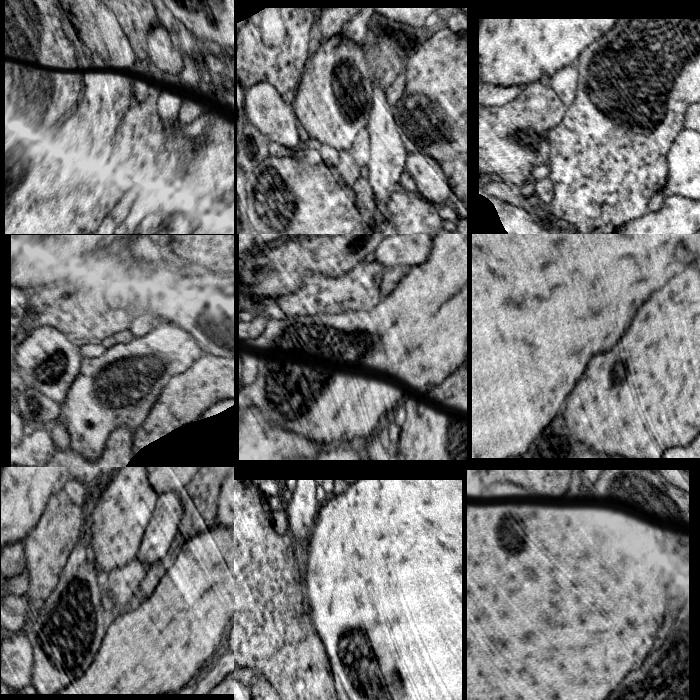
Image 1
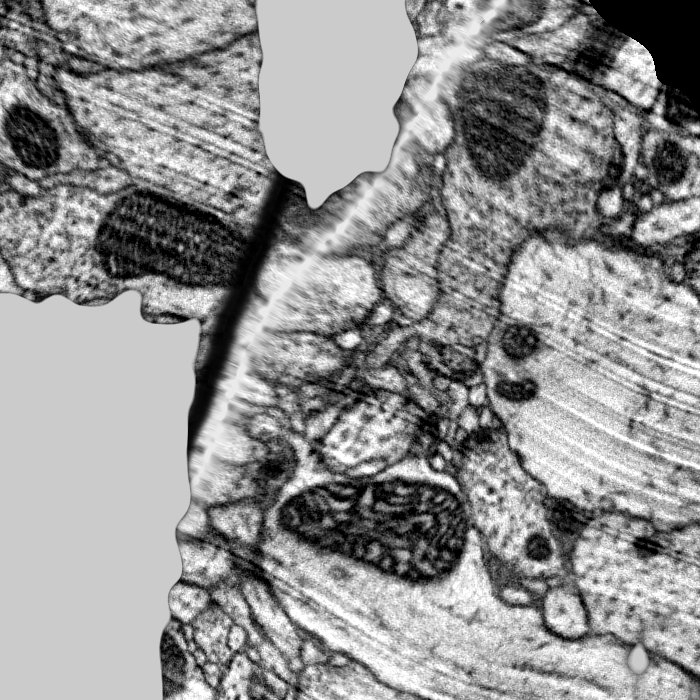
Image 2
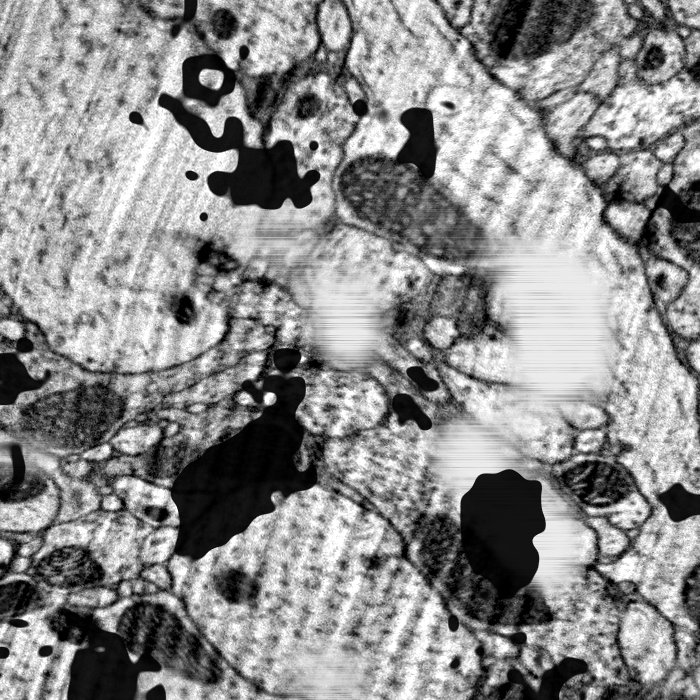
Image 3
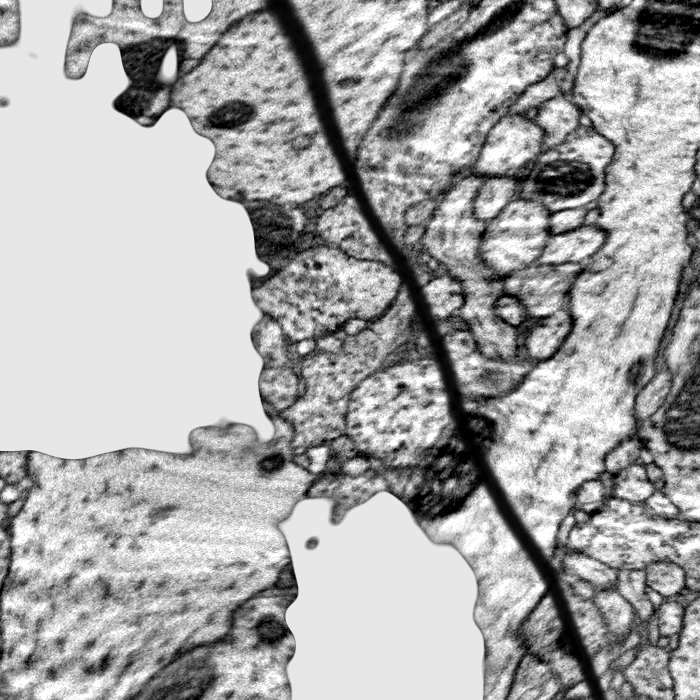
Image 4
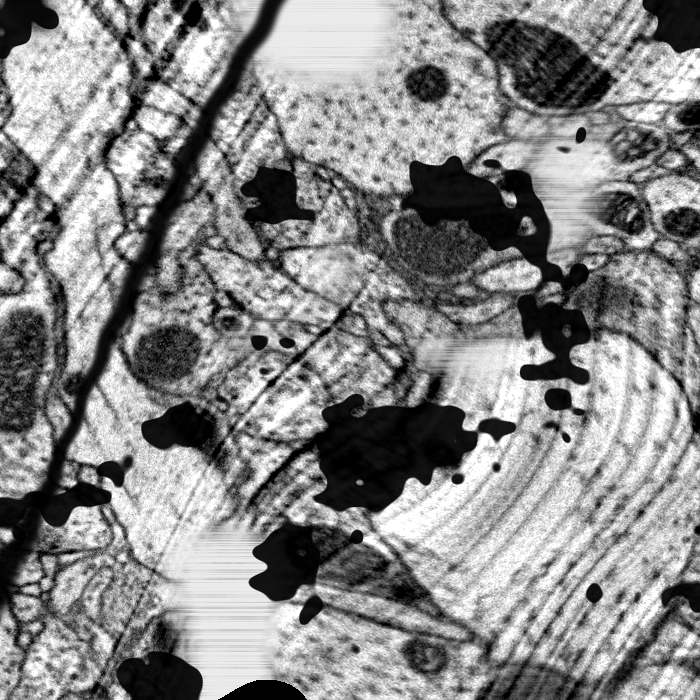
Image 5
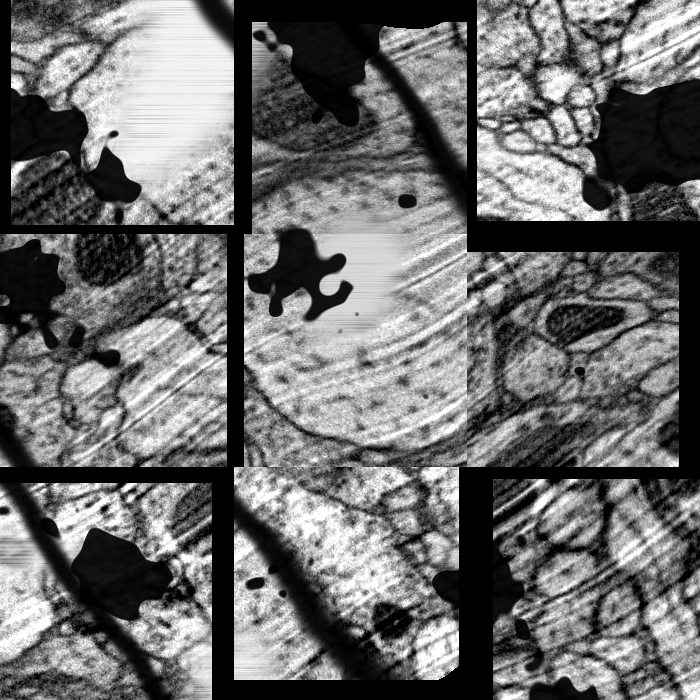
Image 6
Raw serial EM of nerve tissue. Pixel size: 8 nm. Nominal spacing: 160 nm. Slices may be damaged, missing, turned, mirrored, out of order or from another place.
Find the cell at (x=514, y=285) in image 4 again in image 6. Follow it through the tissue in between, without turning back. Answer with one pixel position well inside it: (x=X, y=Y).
(x=565, y=625)

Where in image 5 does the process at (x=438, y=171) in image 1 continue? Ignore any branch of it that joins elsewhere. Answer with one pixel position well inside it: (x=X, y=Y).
(x=522, y=273)

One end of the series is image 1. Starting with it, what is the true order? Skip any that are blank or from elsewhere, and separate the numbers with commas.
1, 2, 3, 4, 5, 6

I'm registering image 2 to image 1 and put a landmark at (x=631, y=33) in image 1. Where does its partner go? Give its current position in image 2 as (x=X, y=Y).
(x=189, y=216)

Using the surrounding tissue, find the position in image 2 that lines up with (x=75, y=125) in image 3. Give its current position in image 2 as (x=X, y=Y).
(x=671, y=397)

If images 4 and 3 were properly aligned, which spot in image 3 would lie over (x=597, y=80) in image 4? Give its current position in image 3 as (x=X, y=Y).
(x=652, y=569)

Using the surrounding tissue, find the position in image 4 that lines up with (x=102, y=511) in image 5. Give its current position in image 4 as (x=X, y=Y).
(x=568, y=530)

